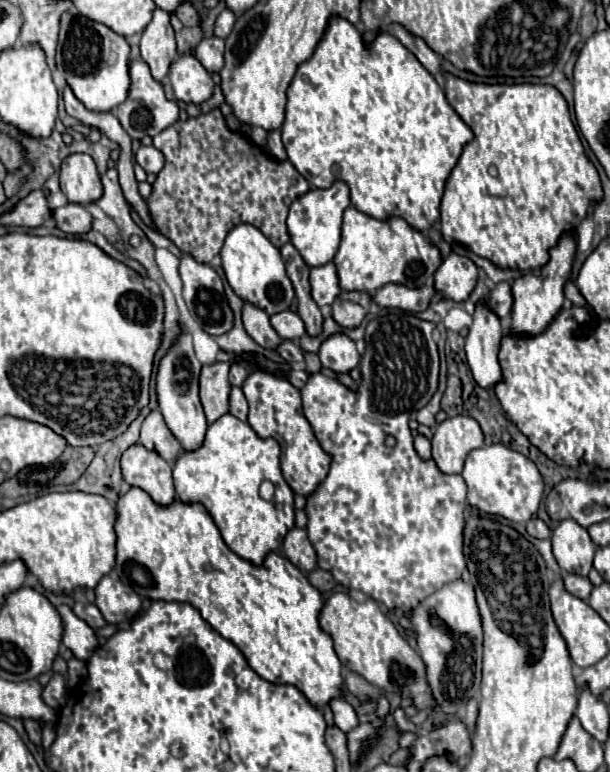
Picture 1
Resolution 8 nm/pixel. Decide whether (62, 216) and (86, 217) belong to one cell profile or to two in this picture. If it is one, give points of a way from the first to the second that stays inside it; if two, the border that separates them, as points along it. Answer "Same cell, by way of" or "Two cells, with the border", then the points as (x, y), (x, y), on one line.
Same cell, by way of (73, 212)

